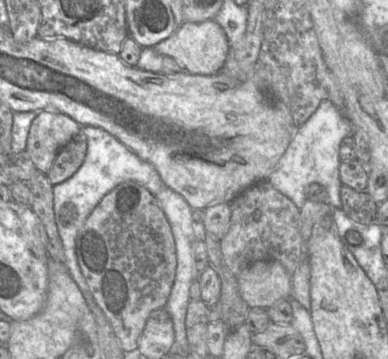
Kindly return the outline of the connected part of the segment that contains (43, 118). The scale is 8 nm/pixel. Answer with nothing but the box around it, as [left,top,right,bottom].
[26,110,82,174]

